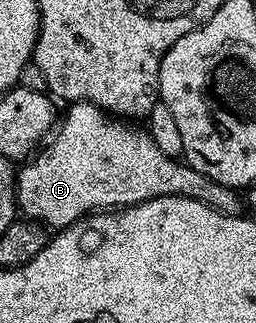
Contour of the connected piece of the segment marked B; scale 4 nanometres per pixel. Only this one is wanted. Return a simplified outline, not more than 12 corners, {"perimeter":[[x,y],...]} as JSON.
{"perimeter":[[74,101],[17,168],[16,207],[47,228],[183,195],[240,195],[160,153],[149,130]]}

